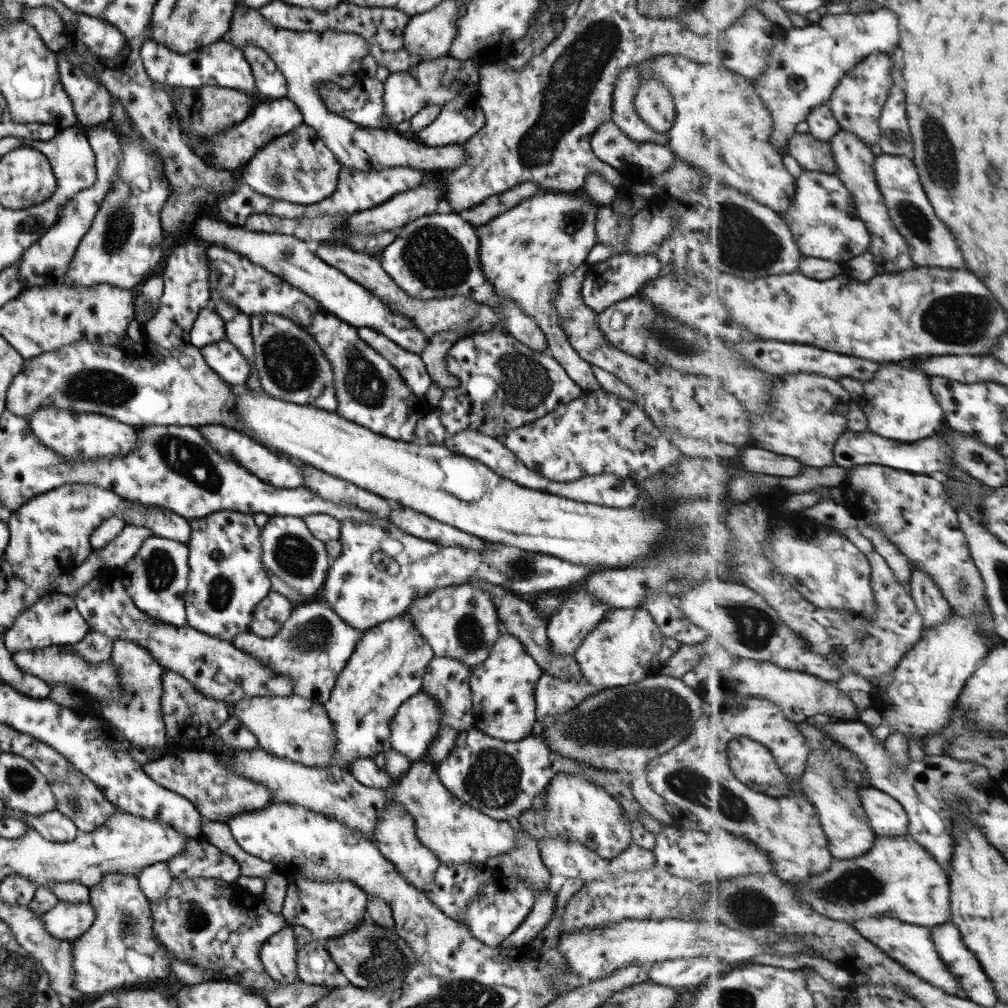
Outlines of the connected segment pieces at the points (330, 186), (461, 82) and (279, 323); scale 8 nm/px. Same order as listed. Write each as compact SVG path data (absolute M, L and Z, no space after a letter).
M301 123L297 128L271 139L257 149L253 156L237 170L237 178L255 193L298 205L318 203L335 191L339 169L342 165L325 148L312 128Z
M446 55L430 61L423 60L423 62L401 72L389 73L385 81L382 82L384 115L395 126L403 120L409 120L429 104L438 104L441 107L459 94L476 95L478 69L479 63L476 61L469 65L469 60L457 61Z
M263 313L248 318L254 348L254 365L259 386L265 394L282 402L337 410L332 370L312 336L284 316Z

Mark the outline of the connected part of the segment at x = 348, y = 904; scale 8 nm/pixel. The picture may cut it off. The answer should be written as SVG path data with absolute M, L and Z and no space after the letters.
M287 870L290 890L282 903L281 914L288 924L296 930L306 931L316 941L319 949L327 939L341 937L357 926L366 912L367 895L351 882L315 882L306 880L302 872Z

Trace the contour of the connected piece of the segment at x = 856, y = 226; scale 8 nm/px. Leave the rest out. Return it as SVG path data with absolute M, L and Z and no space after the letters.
M805 170L796 183L796 197L782 217L791 227L803 256L831 260L844 265L871 249L872 234L860 219L856 199L836 174L831 171Z

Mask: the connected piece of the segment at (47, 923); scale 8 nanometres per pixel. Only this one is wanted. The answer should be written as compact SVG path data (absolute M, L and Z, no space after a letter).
M58 901L53 908L40 915L40 919L43 929L51 937L71 942L90 928L94 912L88 903L71 904Z

